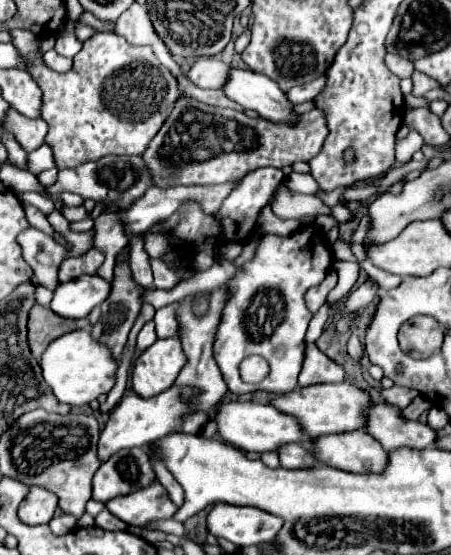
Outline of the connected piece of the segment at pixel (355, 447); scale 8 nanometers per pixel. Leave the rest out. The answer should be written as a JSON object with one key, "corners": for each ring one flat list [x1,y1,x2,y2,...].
{"corners":[[364,429,322,435,312,441,310,451,318,463,352,473,380,473,388,461,388,453,382,449,382,445]]}

